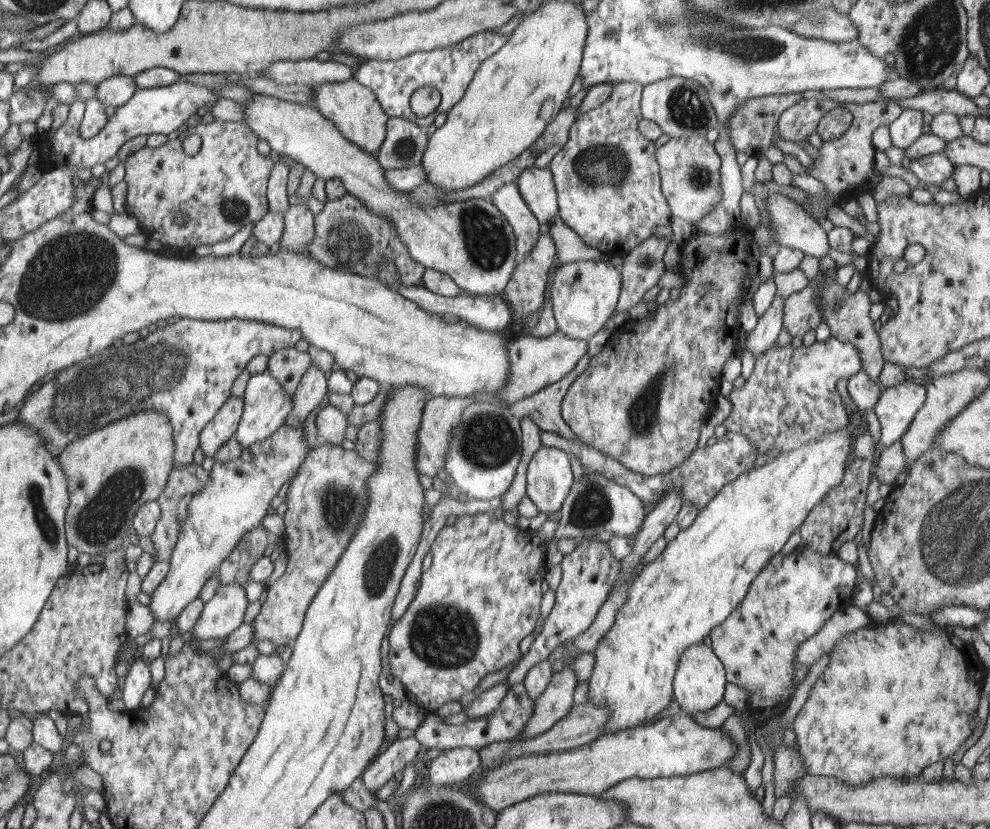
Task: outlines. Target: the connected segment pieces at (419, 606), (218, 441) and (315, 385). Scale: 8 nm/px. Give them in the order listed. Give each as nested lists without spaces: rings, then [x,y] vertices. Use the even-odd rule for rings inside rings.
[[[480,512],[480,514],[474,514],[474,516],[460,516],[456,520],[456,524],[444,526],[440,530],[429,550],[432,554],[432,564],[422,573],[416,595],[408,605],[406,612],[398,618],[395,626],[389,632],[388,645],[390,645],[390,652],[388,652],[388,663],[390,663],[390,671],[392,671],[393,678],[402,681],[410,700],[419,706],[424,706],[424,708],[440,708],[444,703],[459,701],[461,696],[472,692],[482,682],[484,676],[488,676],[492,672],[498,672],[498,670],[514,664],[516,660],[520,660],[520,642],[528,634],[532,634],[532,630],[536,628],[538,616],[540,616],[540,598],[542,598],[540,584],[542,584],[544,574],[546,574],[546,564],[544,564],[546,550],[548,550],[548,544],[542,542],[539,536],[532,536],[532,532],[530,534],[520,532],[518,526],[508,525],[502,520],[501,516],[497,517],[490,513]]]
[[[232,396],[222,405],[217,416],[202,429],[200,447],[205,456],[213,457],[218,449],[235,435],[238,425],[241,424],[243,412],[245,412],[243,397]]]
[[[312,363],[298,383],[292,413],[287,416],[285,424],[290,427],[304,425],[308,414],[322,402],[327,393],[326,374]]]

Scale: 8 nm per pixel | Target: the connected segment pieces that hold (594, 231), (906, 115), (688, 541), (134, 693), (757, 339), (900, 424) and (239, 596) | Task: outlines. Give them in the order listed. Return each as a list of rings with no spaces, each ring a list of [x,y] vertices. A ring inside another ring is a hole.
[[[612,83],[610,98],[575,119],[566,144],[549,164],[556,180],[557,202],[564,225],[570,227],[584,245],[614,257],[626,257],[635,246],[651,237],[654,227],[670,224],[673,216],[662,194],[661,164],[657,158],[660,142],[646,138],[640,131],[640,122],[644,119],[641,114],[642,96],[642,83]]]
[[[903,109],[902,114],[889,124],[892,144],[903,150],[906,150],[910,144],[914,144],[922,134],[923,120],[922,110]]]
[[[844,427],[830,431],[812,443],[780,453],[763,466],[750,469],[724,486],[713,501],[700,510],[694,522],[667,543],[658,558],[642,567],[630,585],[628,597],[618,609],[614,623],[593,652],[596,661],[588,679],[588,703],[609,711],[602,733],[618,733],[638,727],[652,721],[670,706],[681,654],[690,646],[701,644],[745,600],[761,570],[780,553],[788,538],[799,530],[822,498],[842,482],[850,452],[852,434]]]
[[[143,658],[132,660],[123,680],[120,698],[128,710],[140,708],[144,692],[151,687],[149,662]]]
[[[776,297],[770,309],[759,317],[756,327],[748,331],[746,336],[746,352],[752,352],[754,358],[758,359],[773,346],[782,330],[782,312],[786,299]]]
[[[907,382],[882,389],[874,414],[880,422],[879,442],[883,448],[900,440],[910,428],[916,413],[924,405],[926,393],[926,387]]]
[[[240,583],[220,585],[216,594],[204,603],[203,610],[190,632],[197,640],[227,638],[245,620],[246,586]]]

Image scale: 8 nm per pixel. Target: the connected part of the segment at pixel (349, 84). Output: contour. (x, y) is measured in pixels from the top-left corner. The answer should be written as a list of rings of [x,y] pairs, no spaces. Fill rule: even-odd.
[[[354,78],[346,82],[320,82],[312,84],[314,91],[314,102],[330,122],[350,140],[350,142],[366,150],[368,154],[374,157],[381,150],[382,142],[385,142],[385,136],[388,132],[389,115],[382,109],[381,102],[377,95],[370,90],[370,87],[362,86],[362,83]]]

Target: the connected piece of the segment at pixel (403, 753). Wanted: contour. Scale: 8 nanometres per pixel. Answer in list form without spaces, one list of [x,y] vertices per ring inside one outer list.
[[[416,737],[396,739],[390,747],[378,755],[365,774],[362,774],[362,782],[366,790],[376,793],[381,787],[394,777],[394,774],[415,760],[421,745]]]

